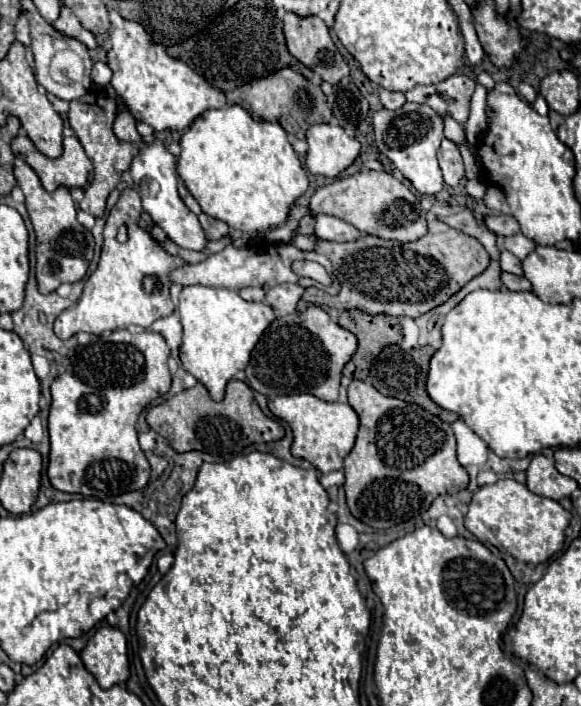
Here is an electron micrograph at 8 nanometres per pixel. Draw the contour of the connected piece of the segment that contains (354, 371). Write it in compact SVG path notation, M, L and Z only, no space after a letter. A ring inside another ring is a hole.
M341 311L337 319L345 329L353 331L359 339L359 347L351 361L345 365L343 375L349 379L365 379L369 367L379 351L387 345L399 345L403 341L403 329L397 317L391 315L367 315L361 311Z

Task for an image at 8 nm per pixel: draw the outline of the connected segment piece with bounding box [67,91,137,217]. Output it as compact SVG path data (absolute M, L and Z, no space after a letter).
M95 91L95 93L89 93L81 99L73 99L69 105L71 105L69 113L67 113L69 125L75 131L77 139L81 141L87 157L93 163L93 179L85 187L85 197L79 203L79 207L83 211L91 213L93 217L103 217L107 195L117 187L117 183L121 179L121 173L129 169L129 163L131 163L133 155L137 155L137 147L133 143L121 141L121 139L115 137L115 133L113 133L113 113L117 113L117 105L105 93Z

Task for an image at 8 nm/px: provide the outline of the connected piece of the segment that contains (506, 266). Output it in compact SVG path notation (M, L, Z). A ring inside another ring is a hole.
M501 251L501 269L513 275L523 275L523 267L521 267L521 259L517 259L513 253L509 251Z

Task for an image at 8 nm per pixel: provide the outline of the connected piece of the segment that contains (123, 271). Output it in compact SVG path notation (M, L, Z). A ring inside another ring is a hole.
M131 187L123 189L105 223L105 243L97 269L85 281L77 305L65 309L55 319L53 331L59 339L69 339L79 331L99 335L103 331L125 329L129 325L139 325L147 329L155 319L161 319L175 311L175 305L169 297L169 271L181 267L185 261L181 257L169 255L155 239L151 239L151 233L139 227L137 222L141 212L142 205L139 203L137 191ZM121 225L127 225L129 233L129 239L125 243L119 243L115 239Z

